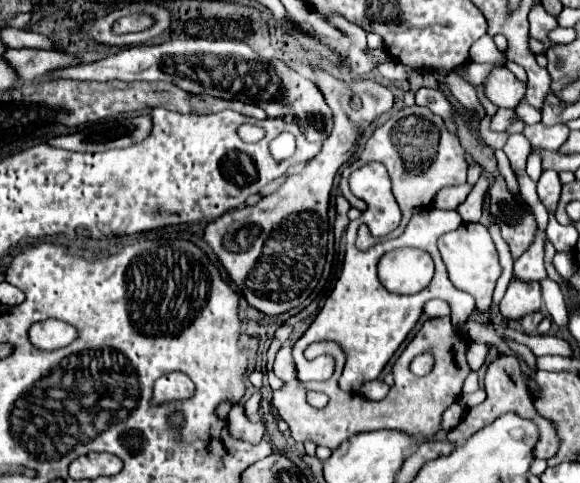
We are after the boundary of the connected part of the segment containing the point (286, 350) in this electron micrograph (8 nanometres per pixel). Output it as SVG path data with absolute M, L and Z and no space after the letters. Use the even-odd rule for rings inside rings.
M430 318L422 324L420 332L412 338L412 342L406 346L406 350L400 354L400 358L394 362L394 380L396 384L390 388L390 394L384 400L366 400L360 394L348 394L342 392L336 384L336 372L328 382L300 382L296 378L296 366L292 362L292 346L284 344L276 356L274 362L274 374L280 376L286 382L286 390L278 390L274 392L272 404L274 408L280 412L280 416L288 422L292 438L296 442L306 442L306 440L314 440L318 446L328 446L332 450L336 450L346 438L360 434L360 432L372 432L372 430L382 430L382 428L390 428L390 430L402 430L406 434L410 434L412 438L420 438L420 436L434 436L440 428L440 416L442 412L460 396L462 392L462 384L466 380L466 376L470 374L470 366L466 362L466 358L456 356L454 352L454 342L466 342L466 338L458 332L458 328L452 326L450 318ZM422 350L432 350L436 364L434 370L424 376L418 378L410 372L410 362L414 356L422 354ZM308 390L318 390L328 394L328 404L320 410L312 408L306 402L306 392Z

